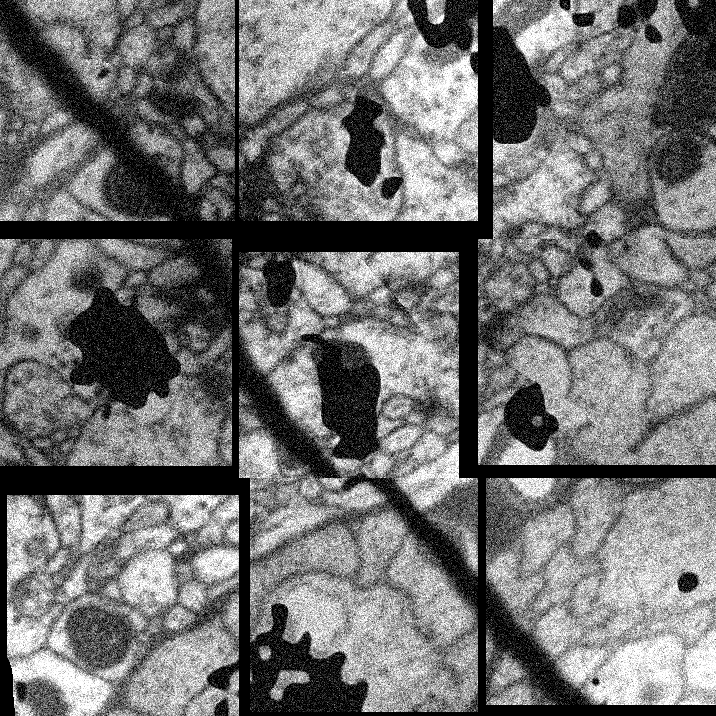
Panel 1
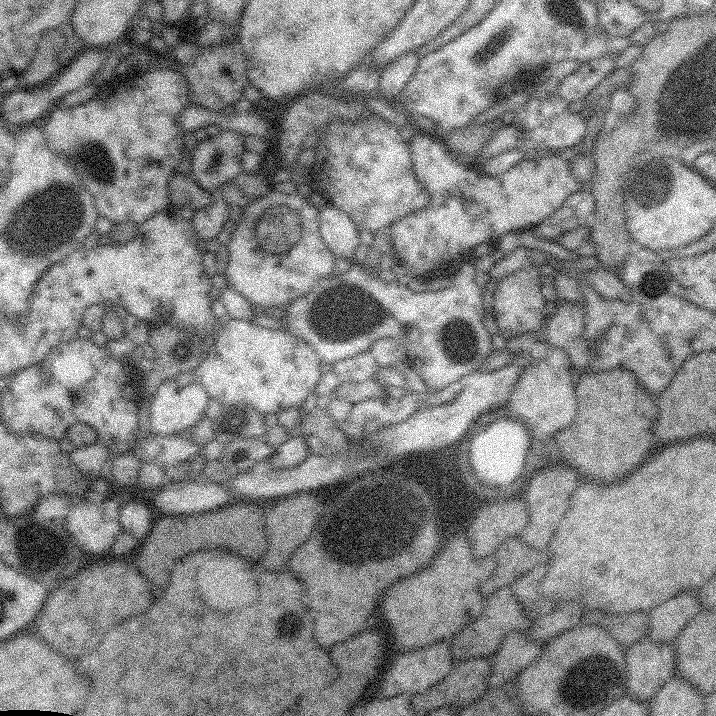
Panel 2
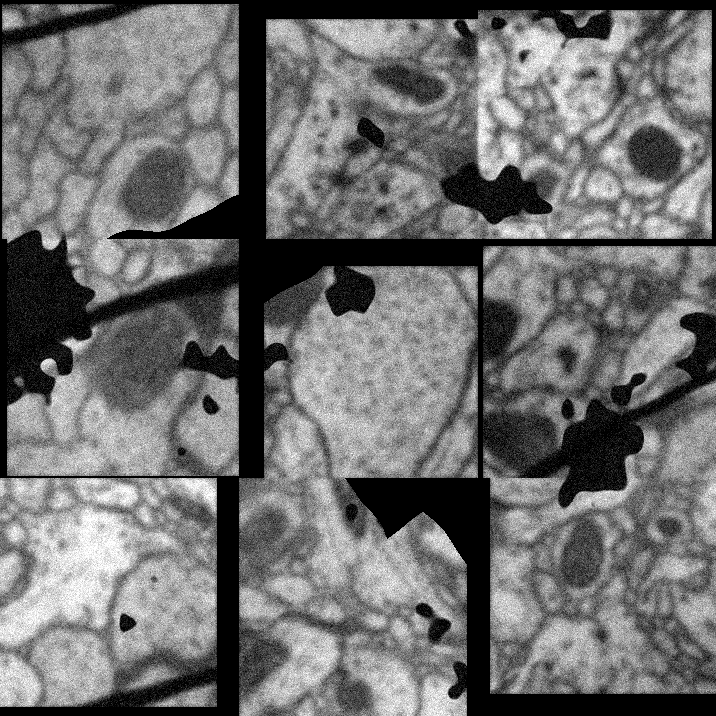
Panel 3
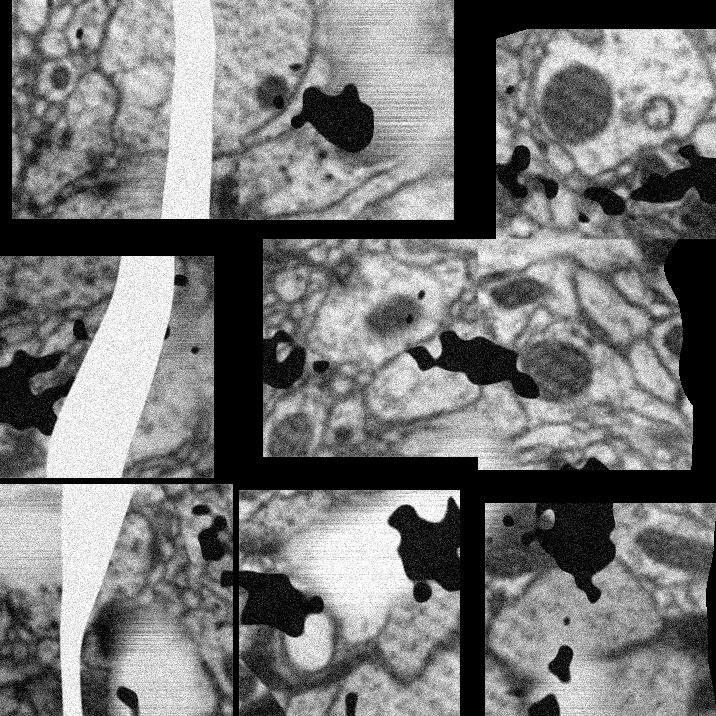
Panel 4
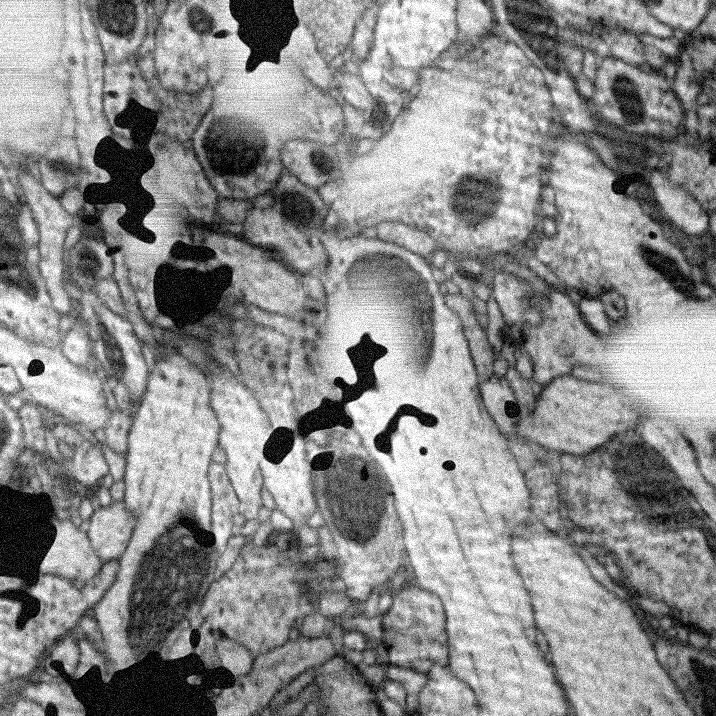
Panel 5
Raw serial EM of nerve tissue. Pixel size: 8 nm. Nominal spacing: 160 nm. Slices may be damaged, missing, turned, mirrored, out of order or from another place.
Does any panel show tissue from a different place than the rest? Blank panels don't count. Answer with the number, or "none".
5

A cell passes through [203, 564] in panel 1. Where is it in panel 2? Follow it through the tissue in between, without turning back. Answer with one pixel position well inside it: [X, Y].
[175, 499]

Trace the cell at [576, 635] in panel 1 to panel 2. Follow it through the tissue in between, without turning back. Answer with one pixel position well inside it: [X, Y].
[504, 613]

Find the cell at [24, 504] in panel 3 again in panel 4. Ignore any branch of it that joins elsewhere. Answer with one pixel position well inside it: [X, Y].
[499, 414]

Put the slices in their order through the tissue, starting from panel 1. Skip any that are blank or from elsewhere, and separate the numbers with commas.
1, 2, 3, 4

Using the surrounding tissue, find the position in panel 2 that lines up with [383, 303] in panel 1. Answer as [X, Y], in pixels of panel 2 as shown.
[384, 245]

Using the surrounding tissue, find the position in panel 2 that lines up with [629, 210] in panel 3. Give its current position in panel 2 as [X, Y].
[414, 382]

